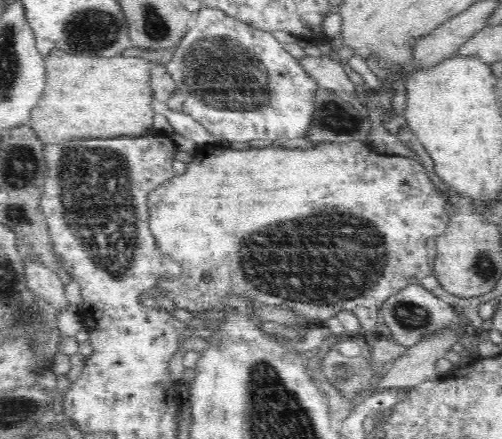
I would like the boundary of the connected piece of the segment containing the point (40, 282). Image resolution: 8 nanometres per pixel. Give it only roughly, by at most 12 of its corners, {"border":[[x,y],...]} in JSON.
{"border":[[27,260],[29,288],[58,312],[70,305],[65,286],[41,262]]}

